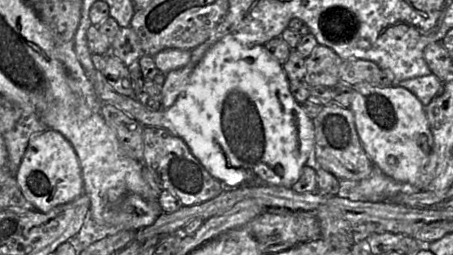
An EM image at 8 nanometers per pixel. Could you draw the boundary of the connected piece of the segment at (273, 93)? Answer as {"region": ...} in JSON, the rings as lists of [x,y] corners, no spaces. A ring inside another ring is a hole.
{"region":[[[226,35],[214,43],[193,69],[174,105],[163,110],[160,126],[184,140],[192,154],[225,189],[242,185],[273,185],[292,188],[302,168],[313,156],[315,128],[296,102],[283,66],[264,45],[245,45]]]}

